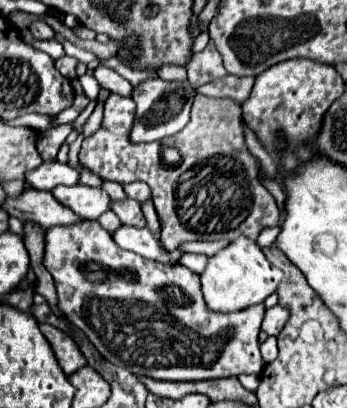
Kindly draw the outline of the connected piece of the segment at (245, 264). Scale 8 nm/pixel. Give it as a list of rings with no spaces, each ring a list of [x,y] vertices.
[[[235,239],[217,255],[209,257],[207,269],[201,273],[201,291],[209,311],[233,313],[263,303],[271,293],[277,291],[281,281],[281,271],[265,259],[261,247],[253,239]]]

